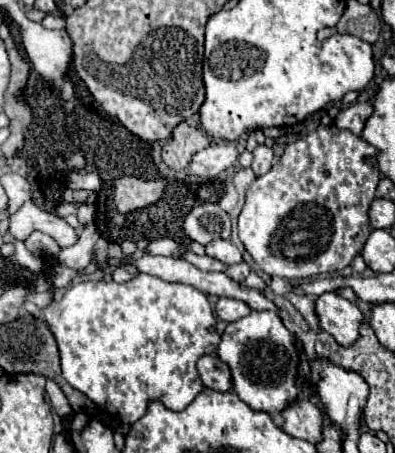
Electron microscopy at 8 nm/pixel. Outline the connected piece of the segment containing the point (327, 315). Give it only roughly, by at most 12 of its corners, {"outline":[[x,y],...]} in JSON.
{"outline":[[335,292],[317,298],[321,328],[341,346],[359,338],[361,310]]}

